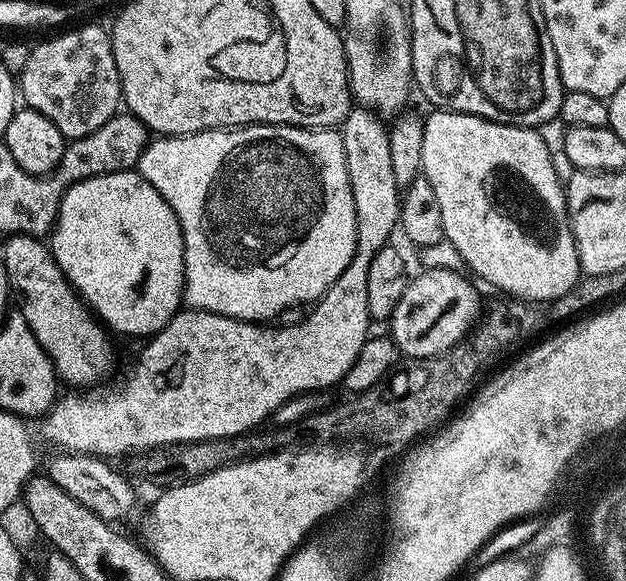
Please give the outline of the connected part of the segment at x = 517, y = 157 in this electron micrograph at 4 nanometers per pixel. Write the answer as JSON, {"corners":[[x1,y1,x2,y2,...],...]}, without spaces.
{"corners":[[437,108,429,117,423,118,424,134,422,135,422,175,434,187,434,196,438,198,438,207,442,211,442,227,444,240,454,243,454,247,464,260,465,266,473,269,482,280,496,289,501,289,501,294,512,299,519,299,529,303,551,303,565,296,582,277,576,240,572,234,572,224,568,221,568,199,566,196,565,182,554,171,552,153,543,143,542,135,527,125,503,125,497,121,487,121,485,117,470,115,469,113,456,113,452,109]]}

